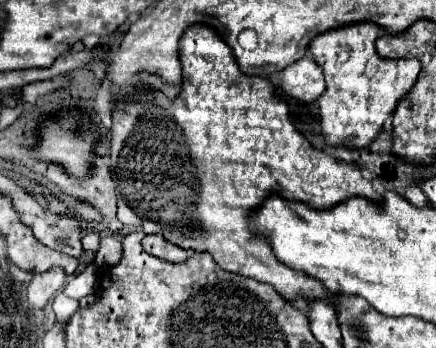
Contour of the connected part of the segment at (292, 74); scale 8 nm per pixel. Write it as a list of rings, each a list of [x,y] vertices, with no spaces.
[[[305,56],[283,70],[281,88],[291,98],[297,98],[301,102],[313,102],[325,90],[323,70],[309,56]]]

